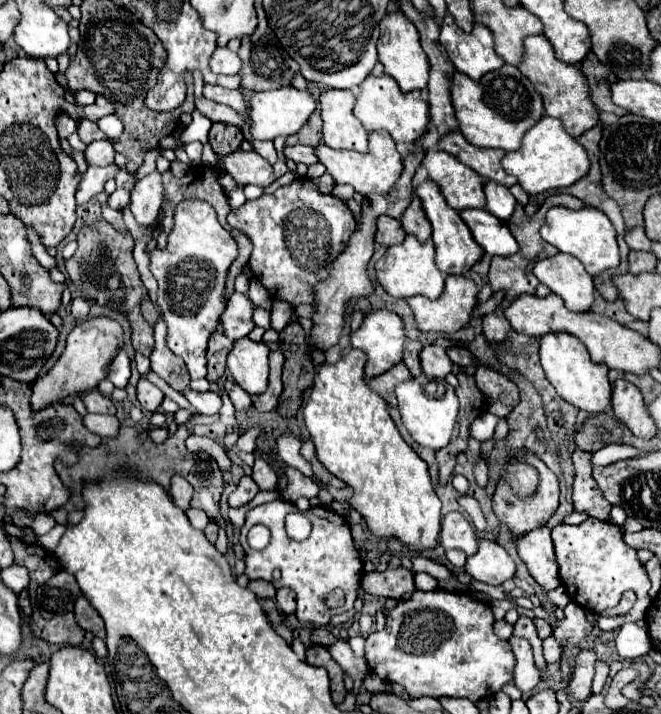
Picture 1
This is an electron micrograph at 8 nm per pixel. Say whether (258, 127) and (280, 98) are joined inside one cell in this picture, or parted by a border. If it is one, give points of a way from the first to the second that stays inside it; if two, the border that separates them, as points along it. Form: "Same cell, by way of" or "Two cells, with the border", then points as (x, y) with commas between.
Same cell, by way of (275, 115)

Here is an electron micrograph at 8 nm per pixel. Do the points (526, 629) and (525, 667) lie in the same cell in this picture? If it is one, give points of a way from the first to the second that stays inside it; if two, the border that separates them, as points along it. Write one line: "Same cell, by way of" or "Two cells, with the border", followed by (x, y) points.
Two cells, with the border (513, 636), (523, 638), (529, 642), (534, 651), (536, 666), (540, 668), (544, 677)

